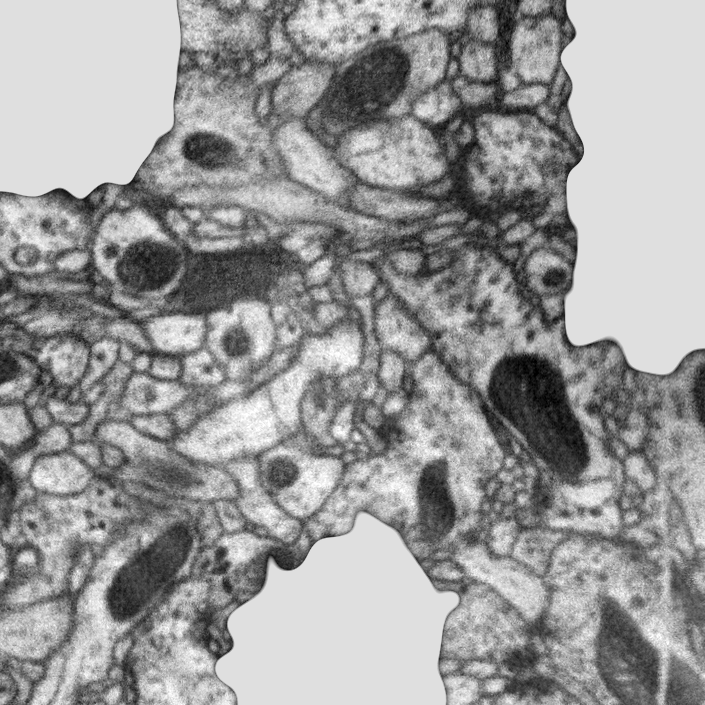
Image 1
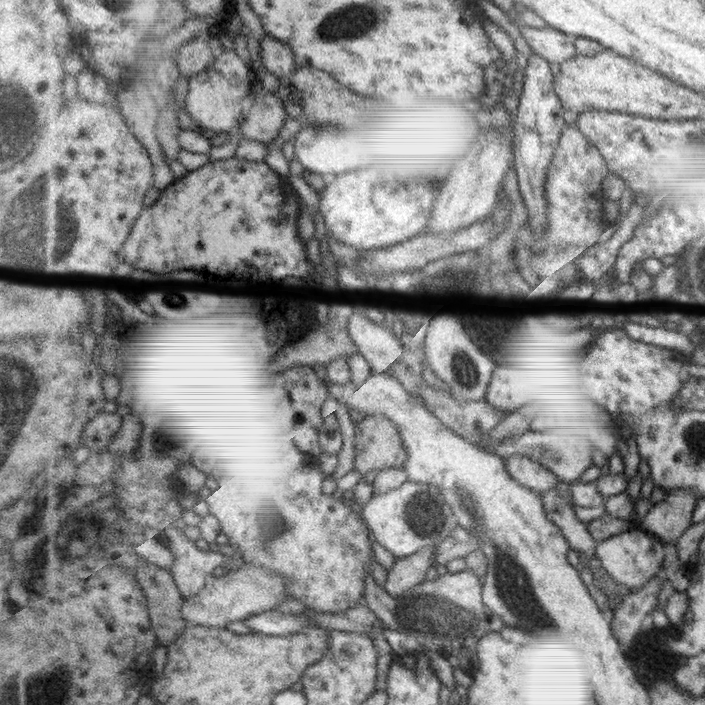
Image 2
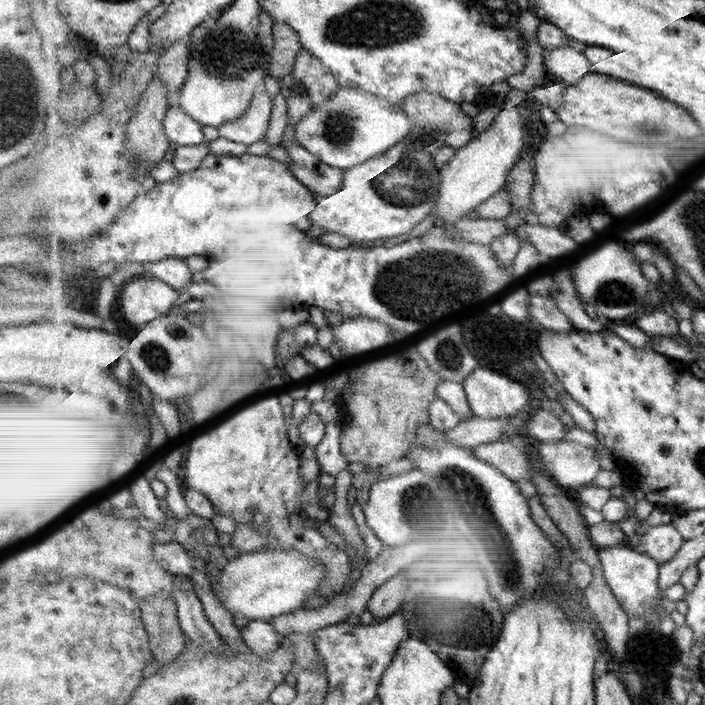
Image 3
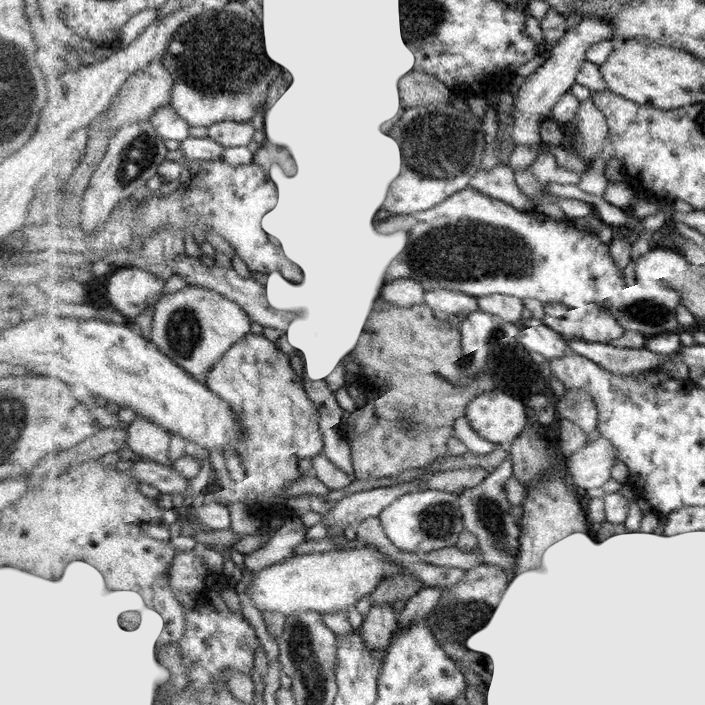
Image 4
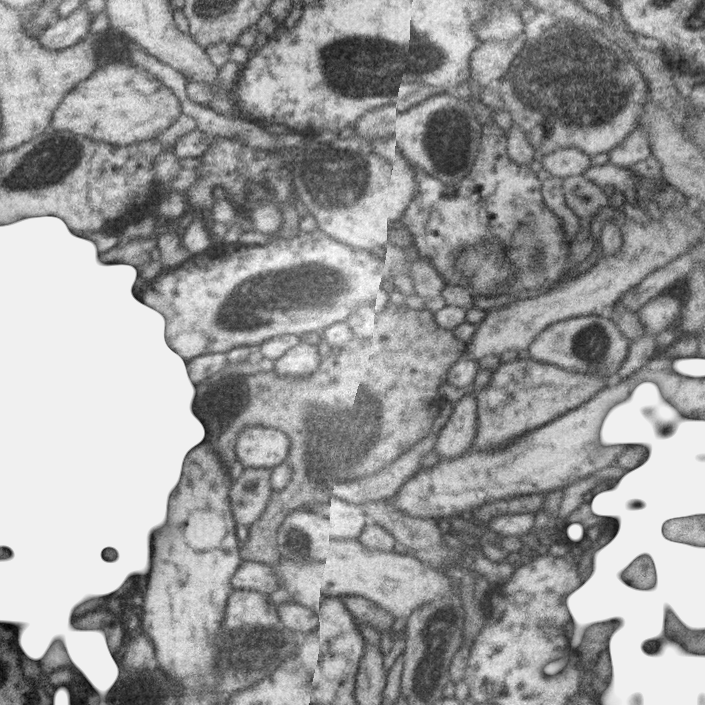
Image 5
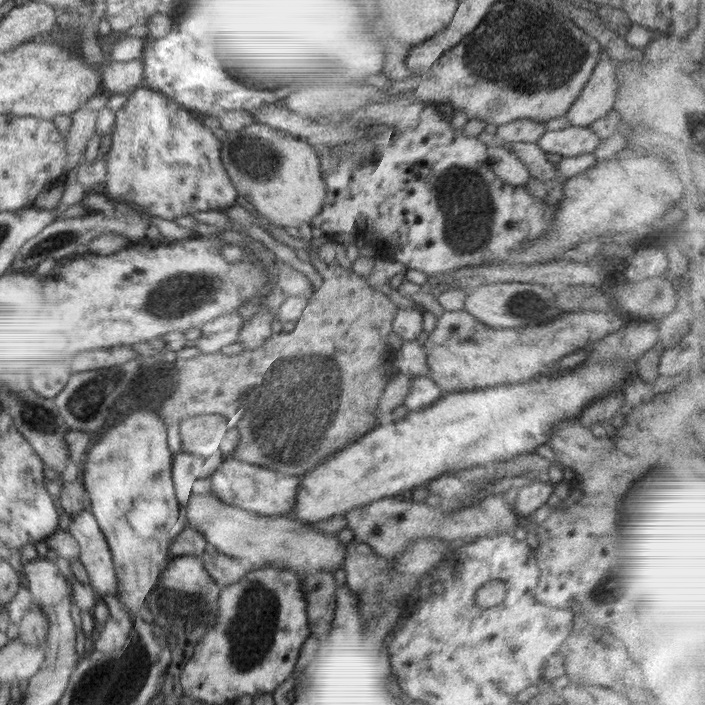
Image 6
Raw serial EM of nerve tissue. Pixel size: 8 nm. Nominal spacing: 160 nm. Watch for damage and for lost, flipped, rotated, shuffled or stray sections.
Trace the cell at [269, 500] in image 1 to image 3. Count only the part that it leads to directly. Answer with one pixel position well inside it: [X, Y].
[387, 599]

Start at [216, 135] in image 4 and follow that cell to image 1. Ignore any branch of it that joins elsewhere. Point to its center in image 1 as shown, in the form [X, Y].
[477, 61]

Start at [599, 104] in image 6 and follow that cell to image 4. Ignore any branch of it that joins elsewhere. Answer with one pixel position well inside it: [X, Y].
[172, 128]

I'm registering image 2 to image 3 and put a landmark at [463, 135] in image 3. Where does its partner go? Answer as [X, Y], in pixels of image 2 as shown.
[483, 116]

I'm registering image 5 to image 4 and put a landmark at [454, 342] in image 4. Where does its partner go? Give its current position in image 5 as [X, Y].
[326, 382]

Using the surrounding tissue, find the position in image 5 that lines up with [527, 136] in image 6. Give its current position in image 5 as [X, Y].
[580, 171]

